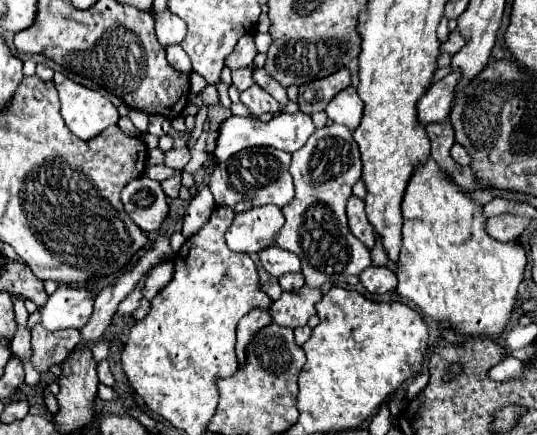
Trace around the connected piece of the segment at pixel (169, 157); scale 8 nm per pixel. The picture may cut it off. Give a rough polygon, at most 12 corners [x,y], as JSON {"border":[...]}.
{"border":[[186,147],[164,151],[164,165],[184,169],[190,161]]}

